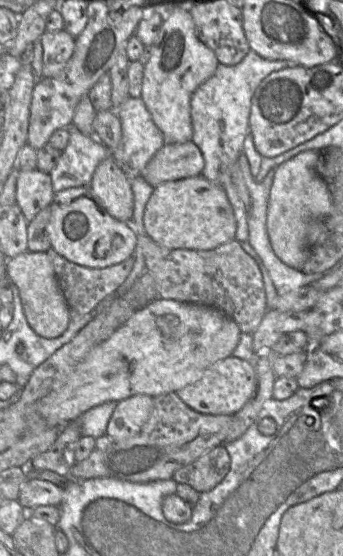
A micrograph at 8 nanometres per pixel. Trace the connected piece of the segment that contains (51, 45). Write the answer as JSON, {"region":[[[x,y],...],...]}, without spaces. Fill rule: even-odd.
{"region":[[[62,29],[54,33],[45,31],[40,41],[43,48],[42,77],[53,77],[66,66],[72,57],[76,38]]]}

